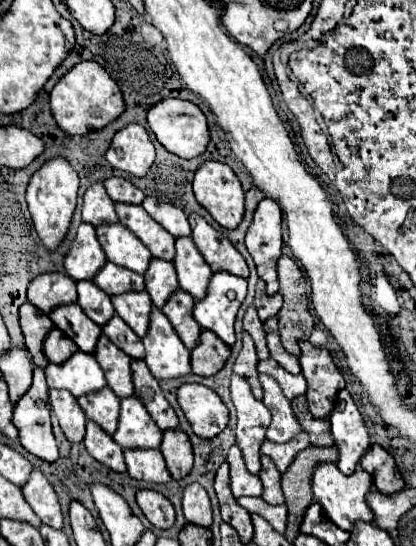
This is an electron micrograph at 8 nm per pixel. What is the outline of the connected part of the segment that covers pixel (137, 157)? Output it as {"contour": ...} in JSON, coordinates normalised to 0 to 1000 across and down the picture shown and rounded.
{"contour":[[[317,225],[274,247],[255,291],[288,313],[322,324],[351,324],[375,291],[375,277],[356,240],[341,229]]]}

